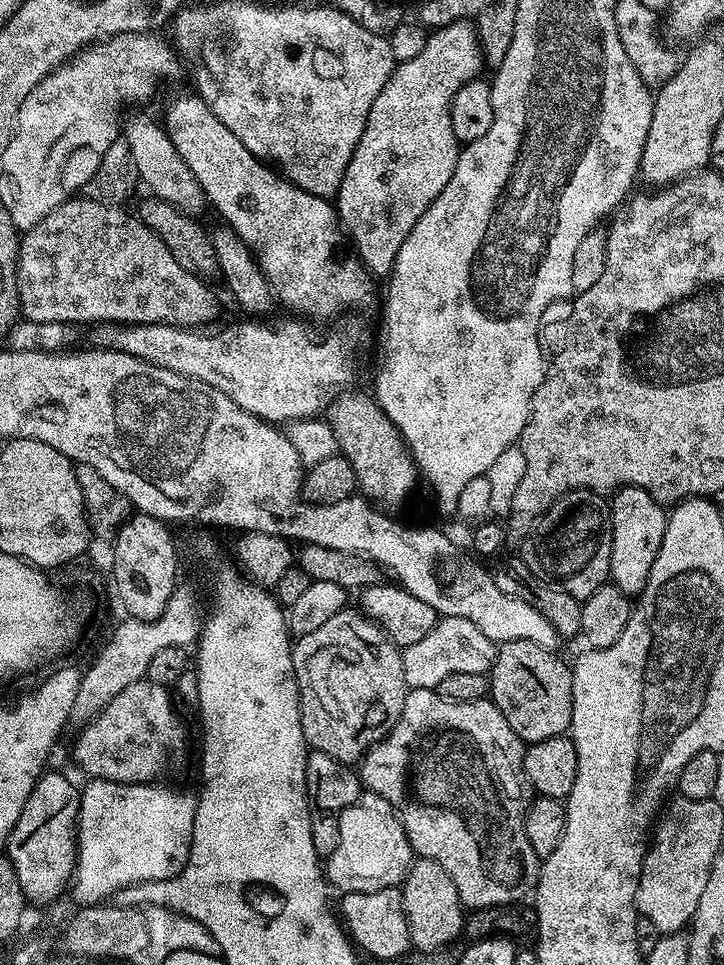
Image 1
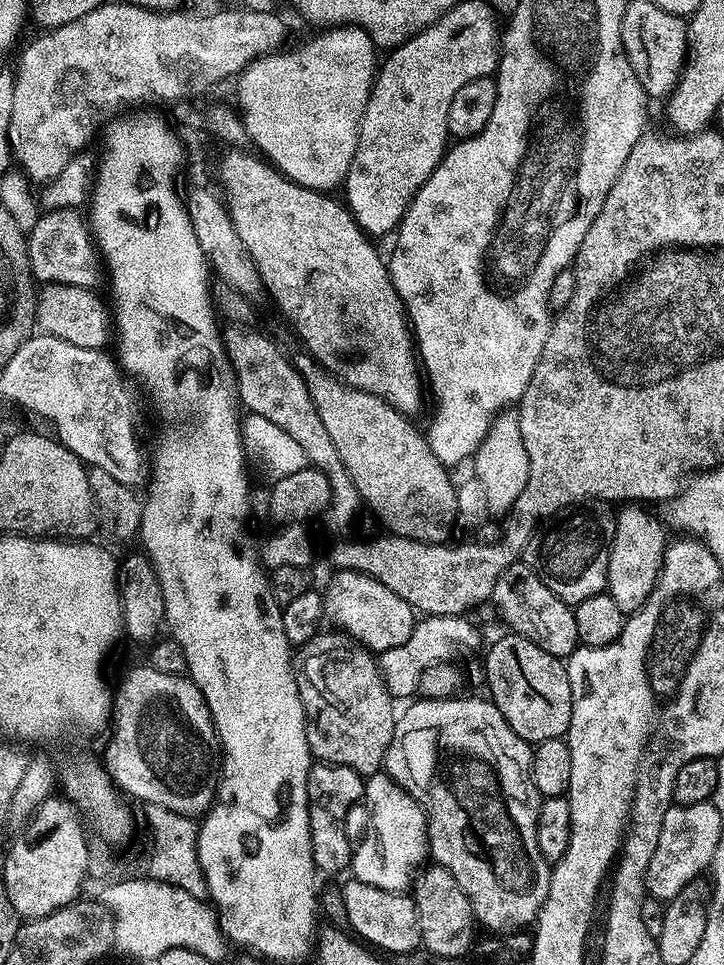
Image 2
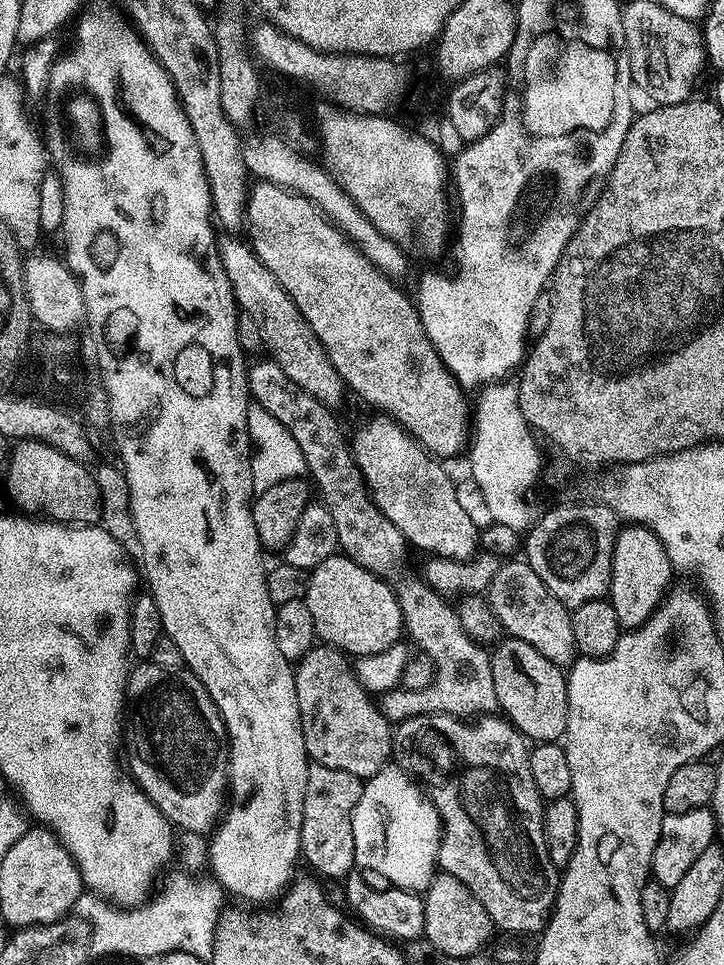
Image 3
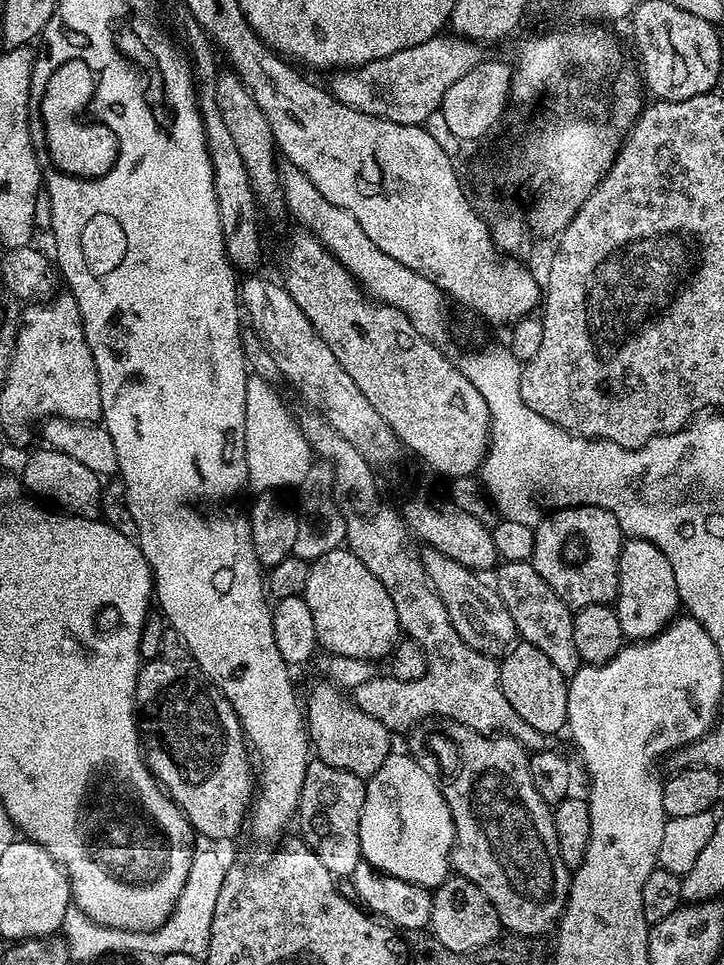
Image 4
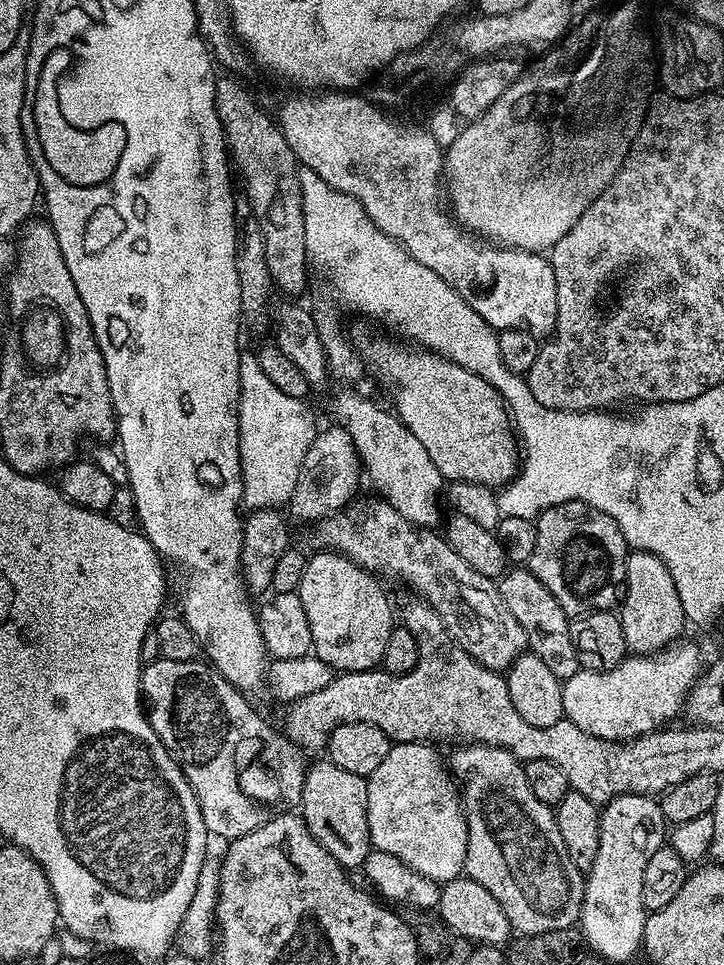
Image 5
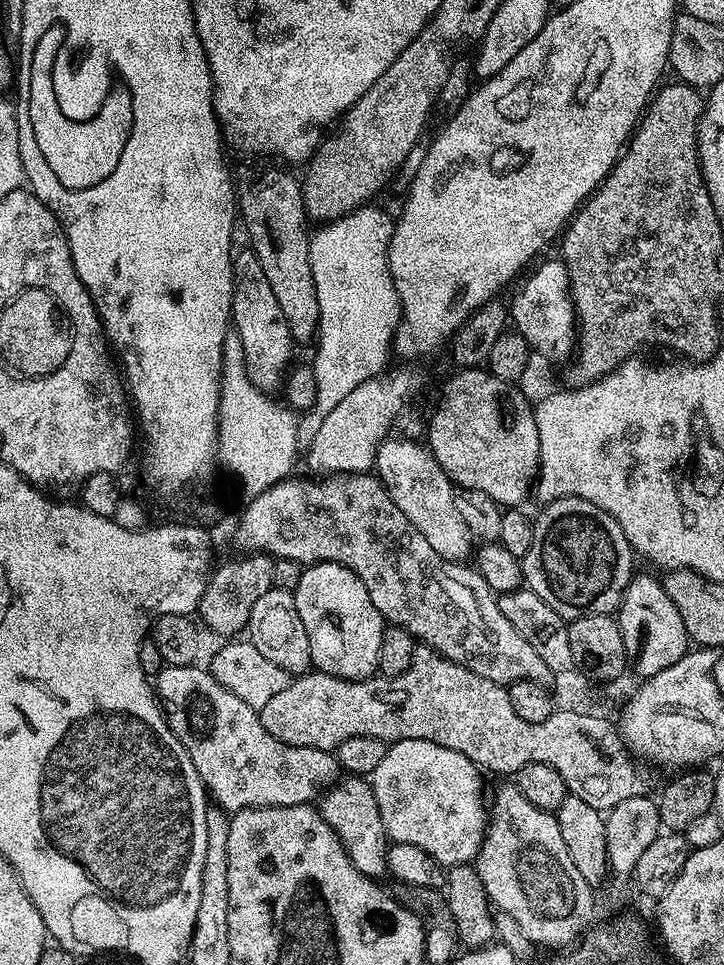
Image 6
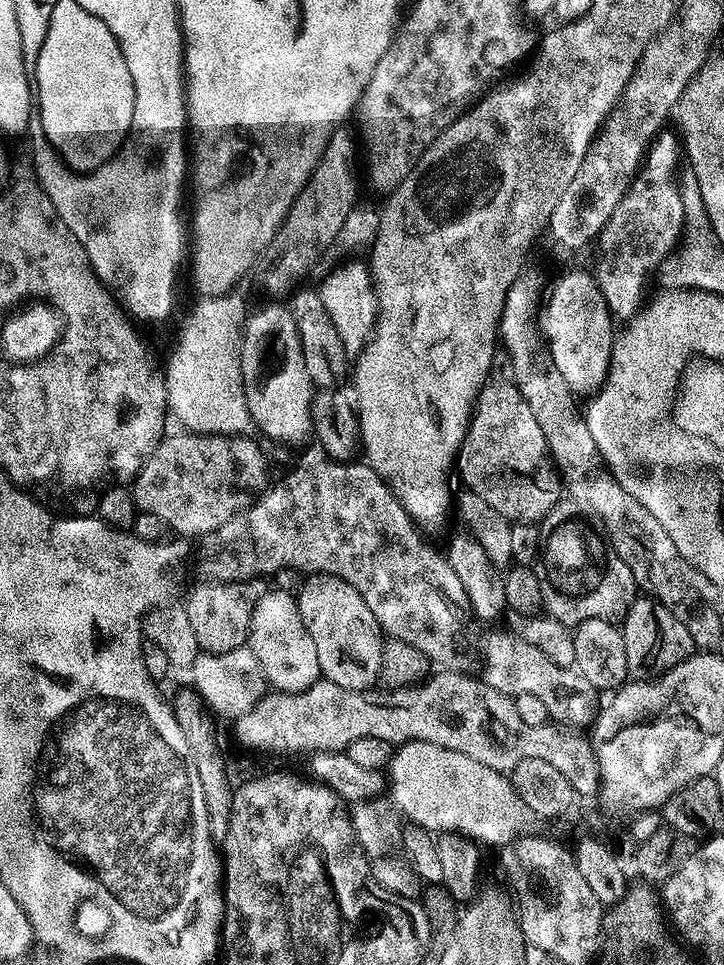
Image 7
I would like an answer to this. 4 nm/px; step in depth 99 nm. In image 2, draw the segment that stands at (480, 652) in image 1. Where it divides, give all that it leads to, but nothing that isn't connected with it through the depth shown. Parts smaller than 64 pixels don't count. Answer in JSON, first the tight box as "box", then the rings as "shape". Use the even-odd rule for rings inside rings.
{"box":[382,615,480,697],"shape":[[[467,615],[458,616],[424,616],[417,619],[416,629],[402,642],[402,646],[394,646],[382,654],[382,671],[384,680],[388,683],[388,690],[393,697],[417,695],[422,672],[428,666],[434,666],[438,662],[463,661],[463,656],[472,656],[479,653],[480,632],[468,621]]]}

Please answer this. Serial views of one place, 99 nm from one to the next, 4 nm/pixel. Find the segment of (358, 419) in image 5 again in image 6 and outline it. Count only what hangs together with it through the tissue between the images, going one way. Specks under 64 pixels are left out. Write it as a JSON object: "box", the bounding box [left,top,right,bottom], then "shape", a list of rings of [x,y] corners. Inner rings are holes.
{"box":[374,439,474,561],"shape":[[[392,439],[381,440],[376,450],[374,472],[390,494],[394,506],[398,506],[398,510],[410,518],[418,534],[422,534],[422,538],[426,538],[426,542],[430,542],[430,546],[442,554],[442,558],[467,561],[474,552],[474,537],[462,514],[458,514],[458,506],[454,506],[456,494],[452,479],[442,470],[442,466],[438,466],[423,443]]]}

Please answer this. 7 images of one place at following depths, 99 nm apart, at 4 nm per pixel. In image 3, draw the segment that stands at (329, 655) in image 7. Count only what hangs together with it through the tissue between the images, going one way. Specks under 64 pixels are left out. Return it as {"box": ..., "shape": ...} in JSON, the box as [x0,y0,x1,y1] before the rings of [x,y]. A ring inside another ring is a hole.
{"box":[306,555,406,657],"shape":[[[346,555],[331,556],[311,569],[306,599],[310,614],[314,614],[317,637],[349,657],[378,654],[401,643],[400,631],[406,627],[406,621],[393,585],[387,584],[377,573],[358,566]]]}

